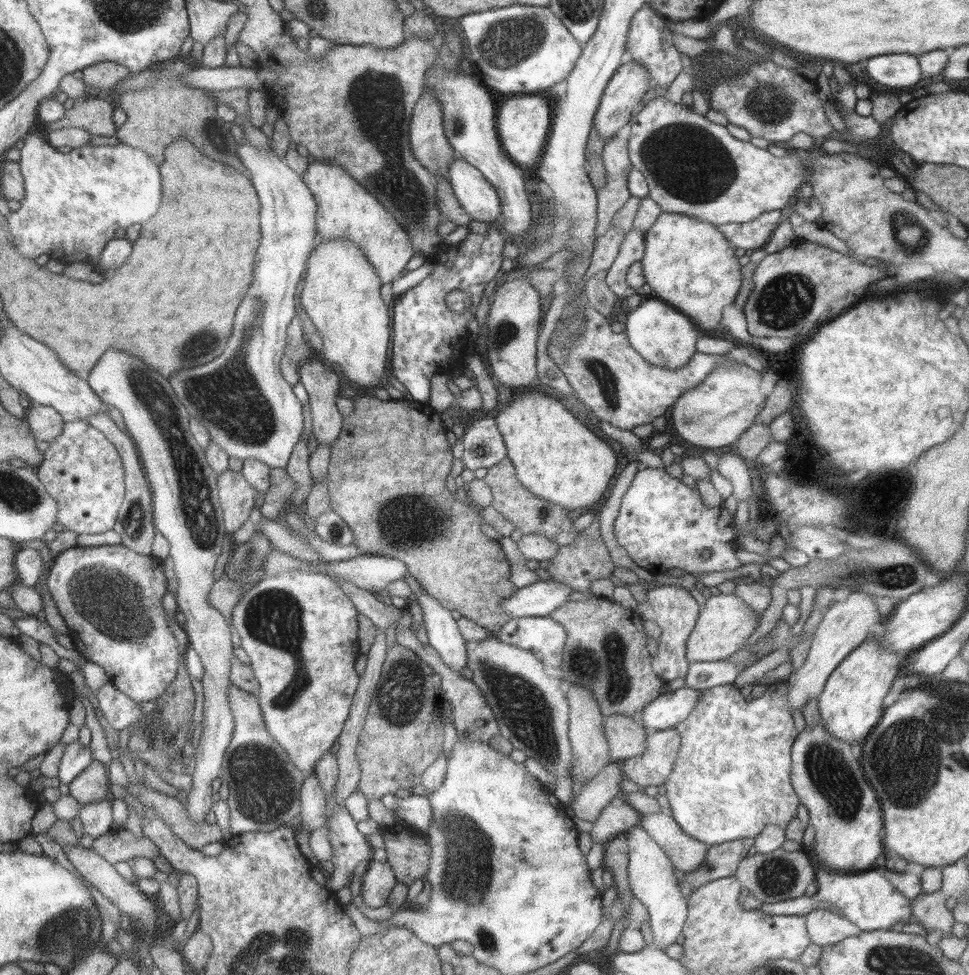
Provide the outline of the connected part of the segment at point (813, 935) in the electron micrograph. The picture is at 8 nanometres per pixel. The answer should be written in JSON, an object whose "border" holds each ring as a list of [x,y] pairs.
{"border":[[[814,909],[809,912],[806,917],[807,931],[812,943],[819,944],[820,946],[828,946],[838,944],[841,940],[850,936],[858,936],[863,930],[856,926],[853,922],[850,922],[841,913],[835,914],[829,909]]]}

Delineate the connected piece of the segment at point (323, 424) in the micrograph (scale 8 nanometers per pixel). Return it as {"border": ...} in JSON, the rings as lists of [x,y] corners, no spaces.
{"border":[[[308,360],[298,367],[301,382],[309,394],[313,434],[318,445],[330,445],[343,427],[343,416],[336,406],[340,395],[340,374],[318,360]]]}

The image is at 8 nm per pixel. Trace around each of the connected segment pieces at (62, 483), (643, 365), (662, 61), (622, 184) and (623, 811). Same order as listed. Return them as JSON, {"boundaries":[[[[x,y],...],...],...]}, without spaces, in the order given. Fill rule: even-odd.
{"boundaries":[[[[76,419],[66,422],[62,432],[49,444],[43,455],[44,460],[38,467],[37,475],[46,492],[56,500],[56,505],[58,505],[56,522],[78,535],[100,535],[113,531],[126,493],[125,468],[116,447],[104,436],[104,433],[84,420]]],[[[592,305],[583,306],[581,320],[583,333],[580,339],[571,339],[569,328],[559,321],[547,346],[549,357],[563,370],[576,397],[599,420],[609,422],[620,430],[650,424],[674,406],[683,392],[694,388],[710,372],[724,363],[736,361],[729,353],[707,355],[696,351],[684,366],[676,370],[656,366],[634,350],[624,330],[614,333],[610,322]]],[[[645,4],[634,14],[628,29],[626,42],[626,59],[634,59],[648,72],[649,88],[668,88],[676,77],[682,72],[683,66],[680,61],[680,52],[674,47],[674,38],[662,18],[650,5]]],[[[618,135],[612,136],[612,140],[605,142],[601,156],[608,171],[608,178],[597,193],[597,223],[594,231],[596,239],[608,232],[614,215],[631,197],[627,176],[632,163],[629,159],[627,141],[620,139]]],[[[618,796],[602,809],[599,817],[593,822],[591,834],[593,844],[606,844],[624,832],[639,826],[642,814],[638,812],[625,798]]]]}

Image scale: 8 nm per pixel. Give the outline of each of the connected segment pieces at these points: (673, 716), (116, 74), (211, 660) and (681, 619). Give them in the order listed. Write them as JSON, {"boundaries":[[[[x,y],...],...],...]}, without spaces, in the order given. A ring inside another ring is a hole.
{"boundaries":[[[[686,686],[675,691],[666,690],[644,709],[641,722],[651,732],[674,729],[690,716],[702,695],[702,689]]],[[[116,61],[99,62],[99,64],[87,67],[83,74],[82,80],[86,85],[106,92],[114,85],[132,76],[130,69],[117,64]]],[[[110,348],[110,350],[106,350],[106,352],[104,352],[104,354],[100,357],[100,360],[92,367],[92,370],[89,372],[89,377],[87,381],[92,387],[92,390],[96,392],[96,394],[101,398],[102,401],[105,402],[106,405],[111,404],[121,412],[127,426],[127,432],[135,440],[145,473],[147,474],[149,486],[152,491],[152,506],[156,531],[157,533],[161,533],[164,537],[166,537],[168,539],[168,544],[170,544],[169,557],[172,558],[172,562],[174,562],[175,576],[179,584],[176,596],[177,606],[180,607],[181,612],[185,615],[183,621],[183,628],[186,632],[186,635],[188,635],[190,646],[192,646],[192,648],[194,648],[194,650],[199,654],[199,657],[201,658],[204,667],[204,674],[201,678],[205,698],[203,705],[203,721],[201,722],[201,724],[203,725],[200,740],[196,746],[195,756],[193,759],[193,762],[195,764],[194,766],[192,766],[193,788],[188,795],[188,805],[186,805],[186,808],[189,817],[194,822],[208,822],[207,818],[209,814],[212,814],[212,805],[214,803],[212,802],[212,795],[214,793],[212,793],[211,784],[215,778],[218,778],[222,775],[222,764],[224,763],[224,757],[227,748],[231,743],[235,727],[234,713],[232,712],[229,703],[229,688],[231,687],[231,662],[233,661],[233,650],[235,649],[232,642],[232,627],[229,625],[228,620],[224,618],[223,614],[219,610],[216,610],[216,607],[213,607],[208,600],[209,592],[211,591],[211,588],[216,581],[214,579],[214,566],[219,556],[222,554],[222,541],[224,540],[224,537],[228,534],[225,530],[221,503],[219,502],[219,488],[217,486],[217,476],[213,471],[213,468],[209,465],[209,462],[207,461],[207,456],[205,455],[205,448],[199,445],[199,442],[193,437],[193,434],[191,433],[189,427],[189,418],[191,417],[191,414],[178,400],[177,393],[174,392],[173,386],[171,385],[168,377],[165,377],[157,370],[149,367],[146,362],[144,362],[141,358],[138,358],[136,355],[126,354],[126,352],[122,352],[122,350],[114,350],[114,348]]],[[[662,585],[649,589],[644,604],[633,605],[636,613],[643,621],[652,620],[662,630],[658,640],[659,649],[652,659],[656,674],[666,682],[686,676],[690,661],[687,659],[687,641],[699,617],[698,602],[692,594],[677,585]]]]}

